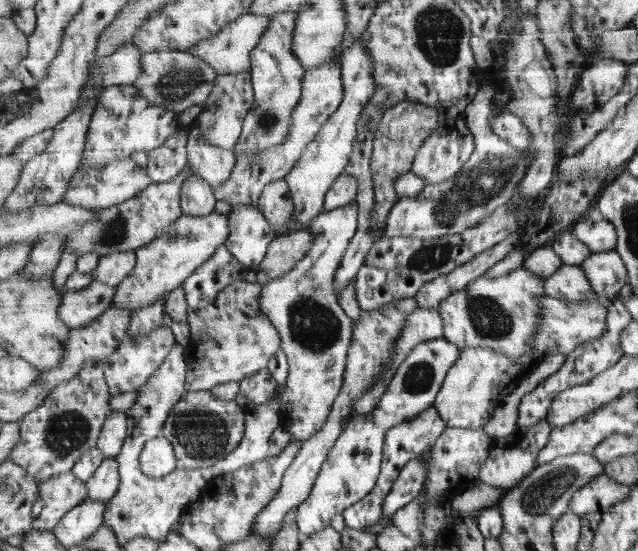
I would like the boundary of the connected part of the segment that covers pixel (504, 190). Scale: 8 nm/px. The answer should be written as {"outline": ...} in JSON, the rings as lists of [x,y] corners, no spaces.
{"outline":[[[490,76],[481,78],[478,93],[466,108],[463,119],[475,135],[476,149],[461,169],[457,177],[442,184],[428,185],[418,197],[396,201],[388,214],[384,226],[384,236],[408,236],[410,239],[429,240],[445,235],[461,234],[477,226],[485,217],[493,214],[499,207],[508,204],[516,186],[523,183],[528,166],[534,157],[532,144],[521,151],[510,142],[501,140],[490,126],[496,90],[488,81]]]}

